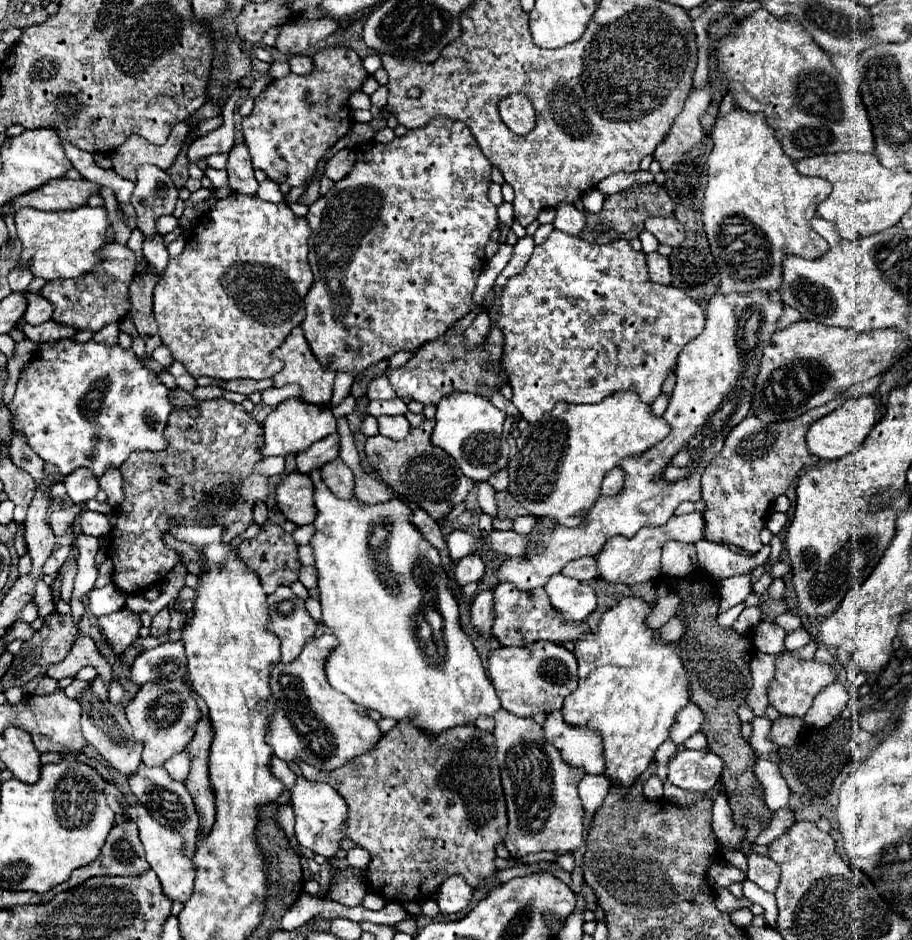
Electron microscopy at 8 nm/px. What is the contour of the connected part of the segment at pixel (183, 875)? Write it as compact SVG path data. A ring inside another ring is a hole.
M122 798L122 800L118 800L118 802L120 802L124 814L126 814L132 822L136 822L136 826L138 826L138 830L140 830L140 840L142 840L144 850L146 850L146 860L148 860L150 868L158 874L158 878L160 878L160 882L162 882L164 894L166 894L168 898L172 898L172 900L182 900L182 902L186 902L186 900L190 898L190 894L192 894L192 888L194 888L196 868L194 868L192 858L188 858L188 856L184 854L184 848L182 848L182 846L184 846L184 838L182 838L178 832L166 830L164 826L160 826L160 824L150 816L150 812L148 812L148 808L146 808L144 804L140 804L140 802L130 804L128 798Z

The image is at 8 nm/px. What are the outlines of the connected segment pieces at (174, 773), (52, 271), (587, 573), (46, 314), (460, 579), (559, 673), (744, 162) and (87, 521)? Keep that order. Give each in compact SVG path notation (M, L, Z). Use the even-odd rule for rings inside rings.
M183 751L168 759L164 763L164 767L174 780L184 782L189 773L189 763L190 758L188 754Z
M88 204L66 212L40 212L34 208L22 208L14 220L18 238L22 242L20 262L32 260L32 274L46 280L78 278L86 270L92 270L102 260L98 250L104 248L106 232L112 226L104 206L92 208Z
M584 556L584 558L572 560L572 562L566 564L566 568L562 570L562 574L570 576L570 578L578 578L578 580L582 580L582 582L594 580L594 578L598 578L596 558L594 558L594 556Z
M26 292L26 296L28 296L28 308L24 314L24 322L38 326L52 320L52 304L46 298L32 292Z
M478 554L460 558L454 564L454 576L456 576L458 586L464 586L468 582L480 582L480 578L484 576L484 562L482 562L482 558Z
M536 642L526 648L500 646L492 650L488 660L490 680L502 702L502 708L516 716L534 716L538 712L554 712L562 708L562 702L578 686L578 664L570 650L554 642Z
M732 110L716 120L712 130L714 148L708 156L708 186L702 198L702 222L710 242L710 250L718 268L718 292L750 294L760 290L774 296L782 288L782 260L786 256L802 256L816 260L826 254L826 240L810 228L810 220L816 216L816 208L824 202L832 184L824 178L810 178L798 174L794 162L782 152L780 142L764 120L764 114L746 114Z
M82 512L80 516L80 530L88 536L108 536L110 534L110 522L104 514L98 514L98 512Z

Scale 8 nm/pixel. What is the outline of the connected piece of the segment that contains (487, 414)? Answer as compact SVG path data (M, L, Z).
M452 392L452 396L444 396L438 402L432 444L444 448L468 478L474 482L484 482L494 472L506 468L508 462L508 442L502 436L504 418L506 414L494 408L488 398L470 392Z

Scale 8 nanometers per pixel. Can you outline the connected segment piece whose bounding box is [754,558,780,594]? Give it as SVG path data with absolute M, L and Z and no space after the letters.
M776 558L776 560L768 560L766 562L766 568L764 568L764 572L762 572L762 576L754 582L754 592L758 592L758 594L764 594L766 590L768 590L768 586L770 586L770 582L772 582L772 576L770 576L770 568L772 568L772 564L774 562L780 562L780 558Z

